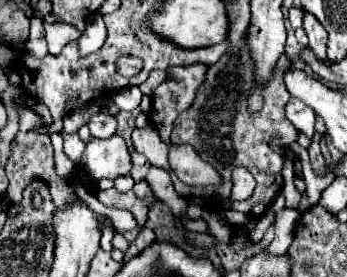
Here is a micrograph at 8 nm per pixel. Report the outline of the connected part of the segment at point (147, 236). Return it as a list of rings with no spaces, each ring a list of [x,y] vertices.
[[[142,228],[142,230],[140,230],[140,236],[130,244],[130,248],[128,248],[128,252],[126,252],[124,260],[130,260],[130,258],[138,256],[142,250],[146,250],[146,246],[152,246],[154,242],[156,242],[154,232],[152,232],[150,228]]]

